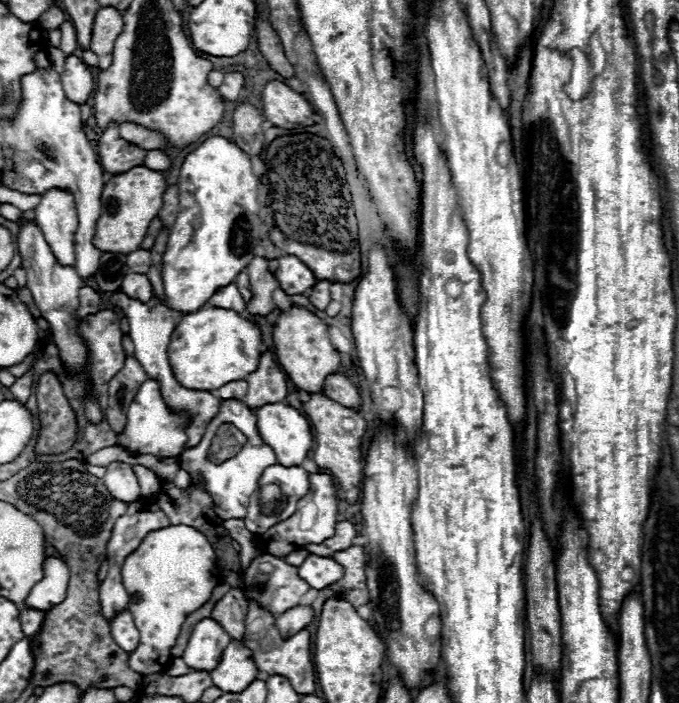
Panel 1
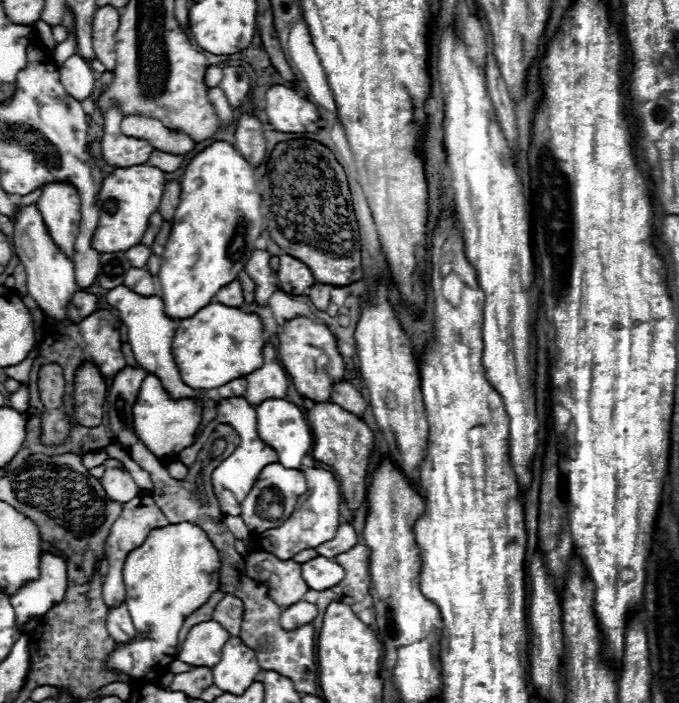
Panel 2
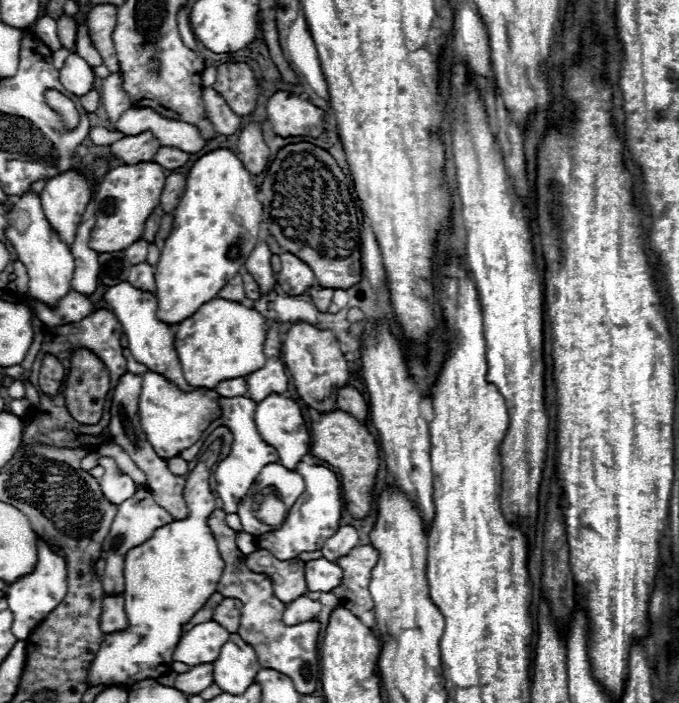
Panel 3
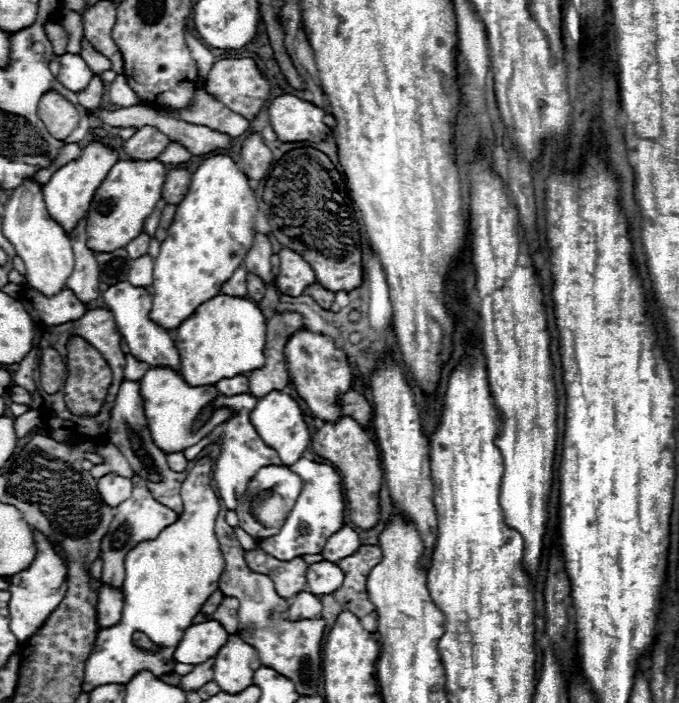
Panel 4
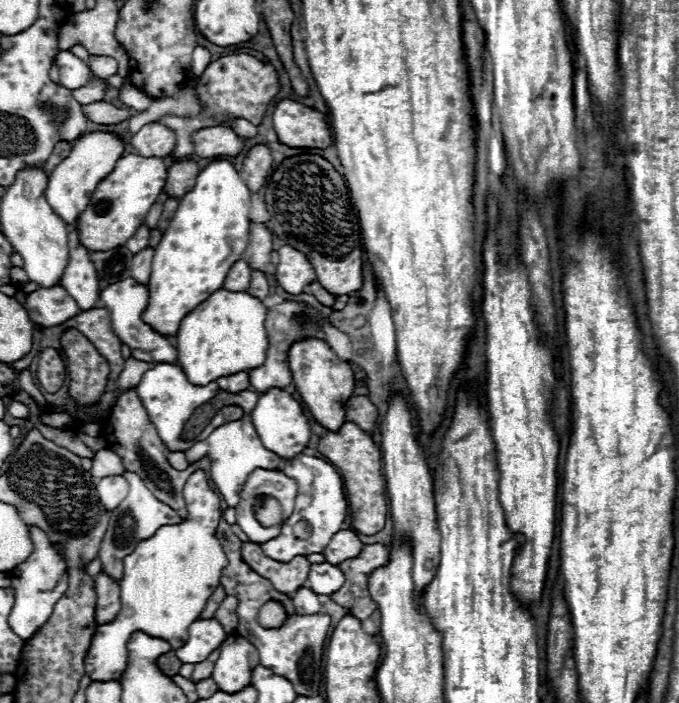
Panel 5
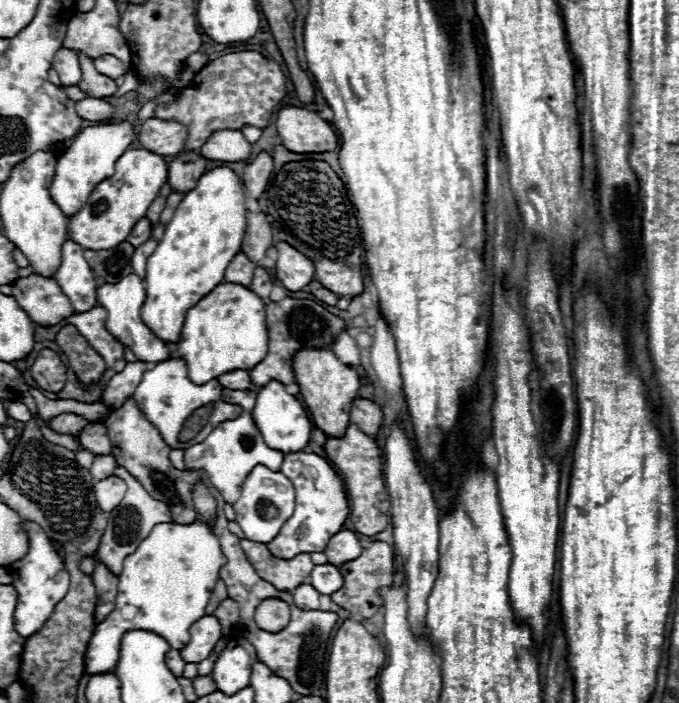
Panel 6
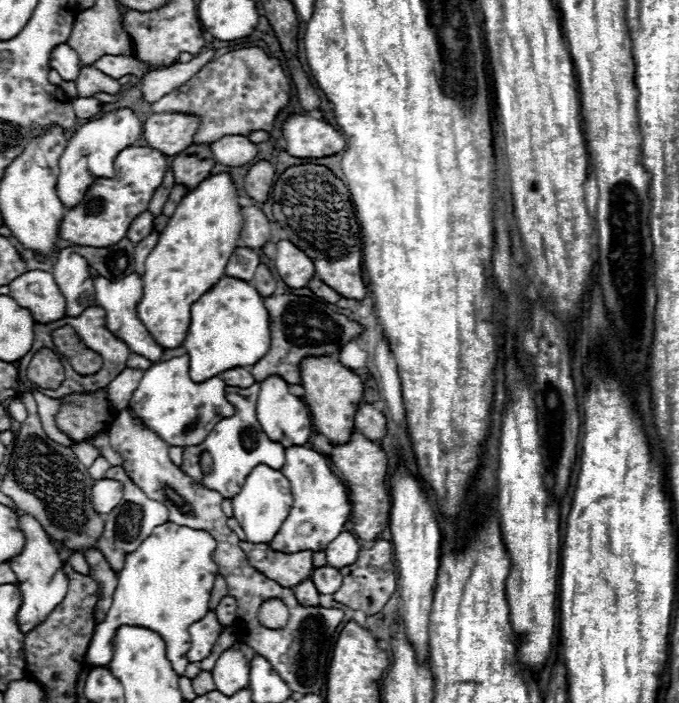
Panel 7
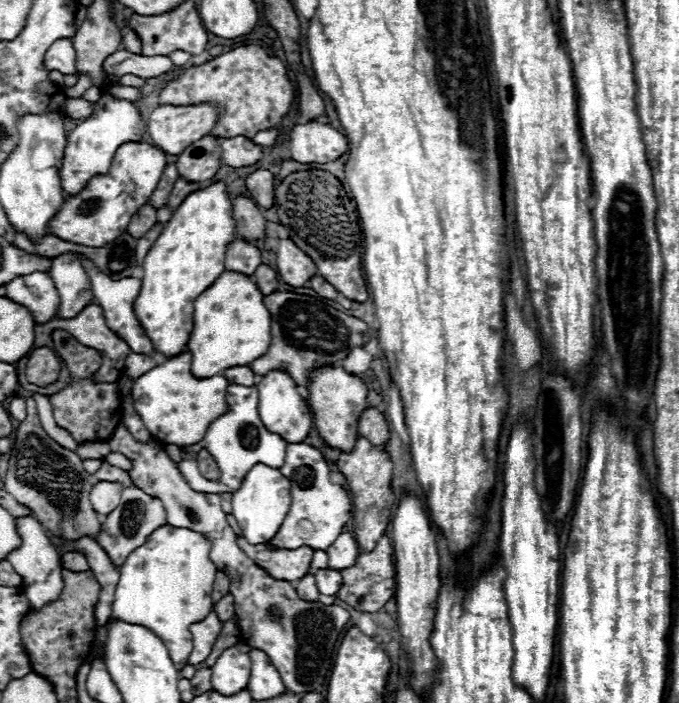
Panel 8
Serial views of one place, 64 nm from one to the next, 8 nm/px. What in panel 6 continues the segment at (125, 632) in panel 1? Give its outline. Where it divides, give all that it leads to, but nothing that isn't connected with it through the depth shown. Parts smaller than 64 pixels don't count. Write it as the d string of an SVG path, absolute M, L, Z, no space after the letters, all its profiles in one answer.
M96 560L96 570L92 574L94 586L98 590L98 606L96 606L96 622L106 620L106 616L116 606L116 594L118 594L118 576L114 576L100 560Z

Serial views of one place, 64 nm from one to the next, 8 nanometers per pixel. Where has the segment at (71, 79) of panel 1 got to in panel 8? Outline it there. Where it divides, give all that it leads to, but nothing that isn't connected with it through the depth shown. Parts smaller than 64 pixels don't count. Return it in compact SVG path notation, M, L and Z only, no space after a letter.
M70 38L56 40L44 56L44 66L48 70L58 70L62 74L76 74L76 52L72 40Z

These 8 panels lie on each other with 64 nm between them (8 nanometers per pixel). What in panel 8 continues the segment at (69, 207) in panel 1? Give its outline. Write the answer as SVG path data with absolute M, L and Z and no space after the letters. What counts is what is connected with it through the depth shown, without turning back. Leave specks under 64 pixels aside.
M106 94L102 100L108 102L96 102L94 112L68 134L68 144L60 166L64 198L80 194L94 174L108 174L118 146L122 146L122 142L140 142L146 132L146 122L130 100L114 100L110 94Z

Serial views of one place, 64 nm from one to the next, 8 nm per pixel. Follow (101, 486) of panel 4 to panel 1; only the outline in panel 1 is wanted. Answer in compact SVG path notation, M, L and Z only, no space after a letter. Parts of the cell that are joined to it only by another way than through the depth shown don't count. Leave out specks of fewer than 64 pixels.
M112 462L106 468L106 474L102 480L104 480L108 492L112 494L112 498L116 498L116 500L134 502L140 498L138 478L136 478L132 466L128 466L124 462Z

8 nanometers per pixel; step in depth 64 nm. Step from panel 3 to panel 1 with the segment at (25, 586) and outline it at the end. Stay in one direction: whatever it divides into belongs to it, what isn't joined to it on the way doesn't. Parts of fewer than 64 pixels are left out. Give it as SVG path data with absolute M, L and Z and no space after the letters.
M46 558L44 562L44 578L36 582L26 598L28 606L38 610L50 610L66 598L66 588L70 580L70 570L66 562L58 558Z

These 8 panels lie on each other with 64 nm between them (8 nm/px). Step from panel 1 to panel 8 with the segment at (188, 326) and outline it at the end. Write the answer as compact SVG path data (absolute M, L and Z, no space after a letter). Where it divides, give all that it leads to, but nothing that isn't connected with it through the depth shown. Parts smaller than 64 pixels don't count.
M228 270L222 272L220 278L194 300L194 328L186 344L186 350L192 354L192 374L196 378L210 378L214 374L222 374L226 366L248 366L250 362L266 354L268 346L270 346L270 312L264 306L264 294L248 276Z

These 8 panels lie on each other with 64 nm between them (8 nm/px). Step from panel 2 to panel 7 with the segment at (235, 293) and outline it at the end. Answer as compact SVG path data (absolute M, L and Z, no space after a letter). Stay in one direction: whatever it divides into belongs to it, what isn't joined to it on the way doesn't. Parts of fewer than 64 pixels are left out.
M236 248L234 254L230 256L228 264L226 264L226 276L230 278L242 278L244 282L252 282L256 266L260 264L258 254L254 254L248 248Z

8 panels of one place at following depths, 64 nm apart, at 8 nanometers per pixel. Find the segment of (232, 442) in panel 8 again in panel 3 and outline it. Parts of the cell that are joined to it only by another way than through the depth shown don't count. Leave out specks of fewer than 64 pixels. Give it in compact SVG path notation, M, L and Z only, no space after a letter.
M246 396L218 398L218 406L220 406L220 410L222 410L222 418L214 420L214 422L208 426L208 430L202 434L202 438L200 438L194 446L182 450L182 452L180 452L180 458L186 458L186 462L190 462L190 460L198 454L198 450L200 450L200 446L204 444L206 436L208 436L214 428L218 428L218 426L228 426L230 432L234 434L234 444L232 444L230 454L218 464L218 468L216 468L216 472L214 472L214 480L216 480L218 498L222 500L222 510L224 510L226 514L236 514L240 500L248 494L248 490L250 490L254 478L260 474L262 466L266 466L266 464L270 464L270 462L278 462L278 452L276 452L272 446L268 446L268 444L260 438L260 434L258 434L258 430L256 430L256 424L254 424L254 408L256 408L256 402L254 402L254 400L250 400L250 398L246 398Z

